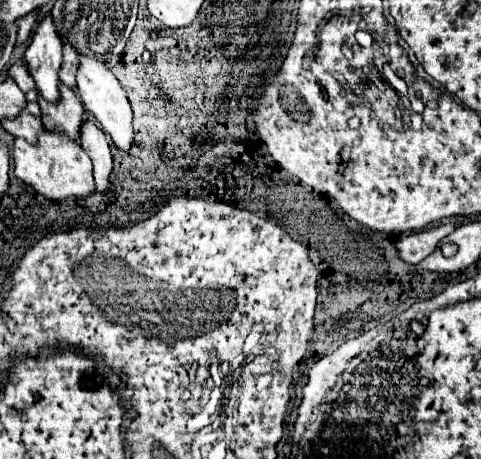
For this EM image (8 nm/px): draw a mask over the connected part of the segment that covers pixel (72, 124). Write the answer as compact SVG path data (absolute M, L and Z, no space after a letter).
M61 85L61 103L45 103L45 99L39 97L39 105L43 127L47 131L63 133L69 139L79 141L85 109L75 91L69 91L65 85Z

